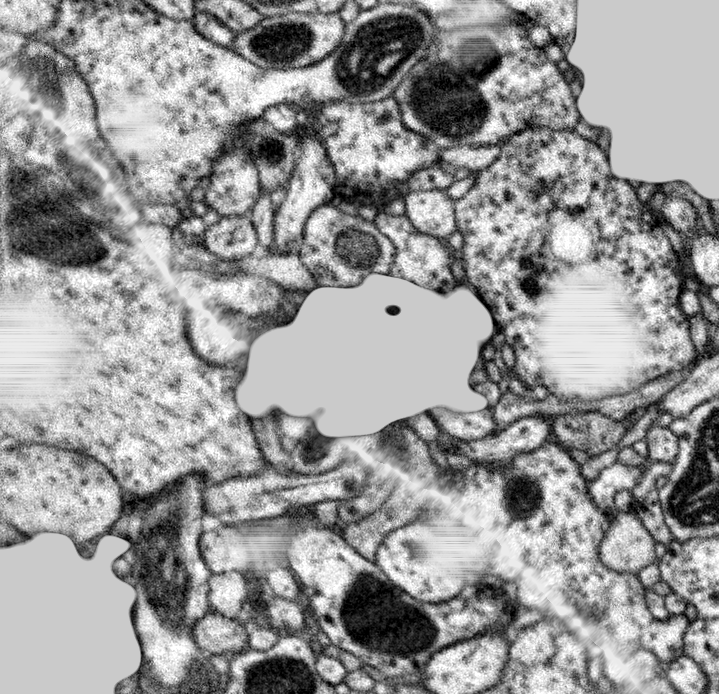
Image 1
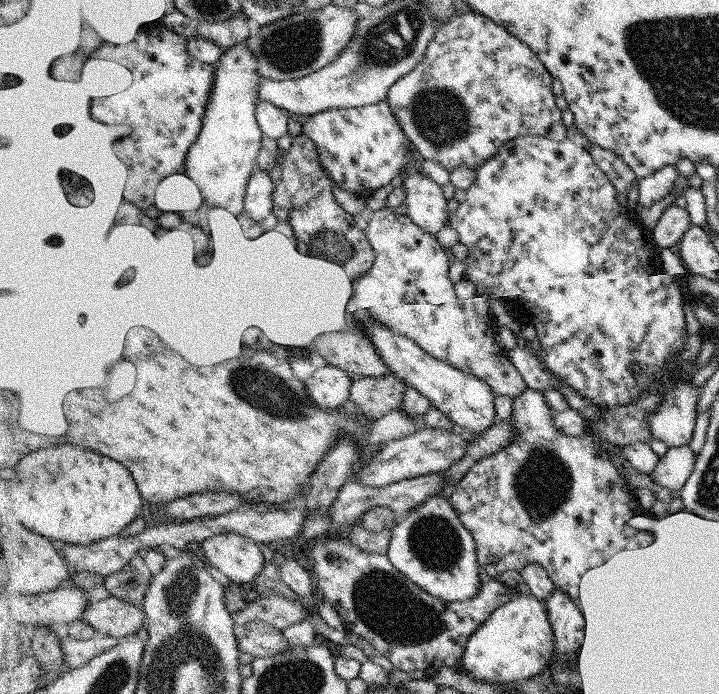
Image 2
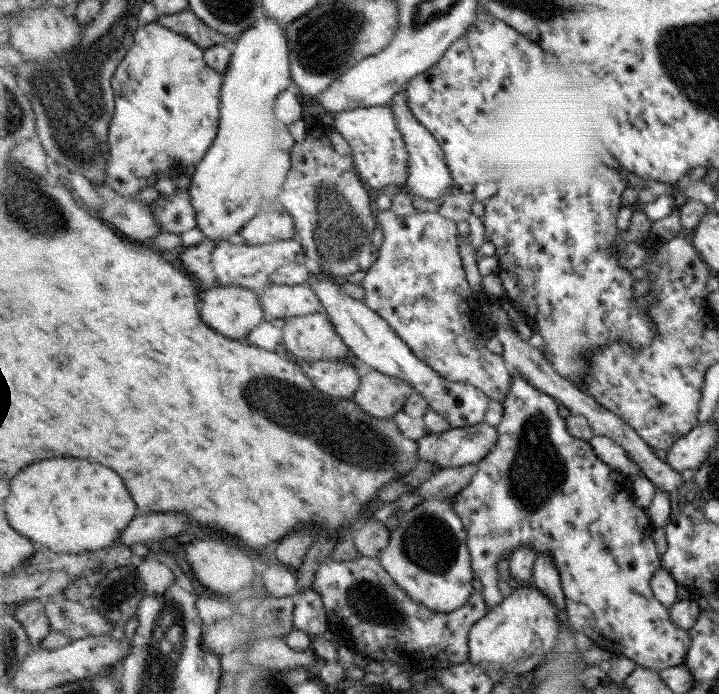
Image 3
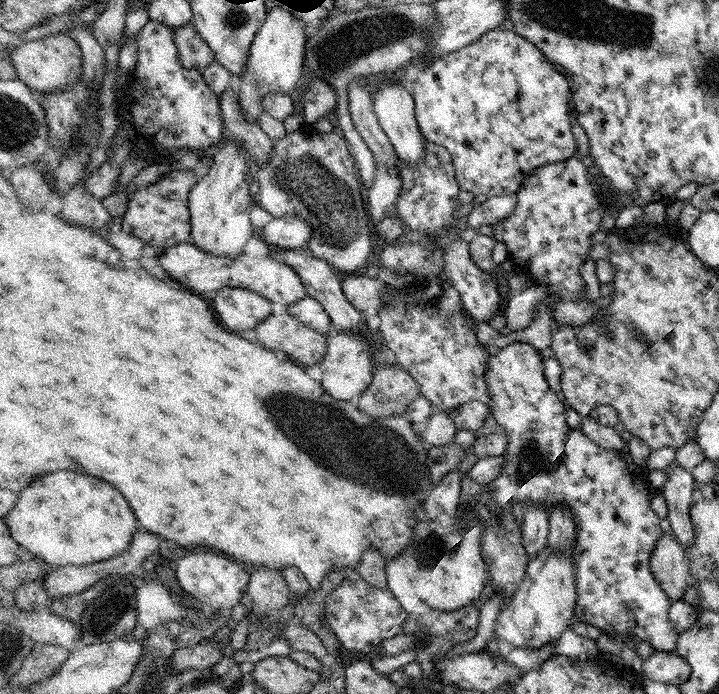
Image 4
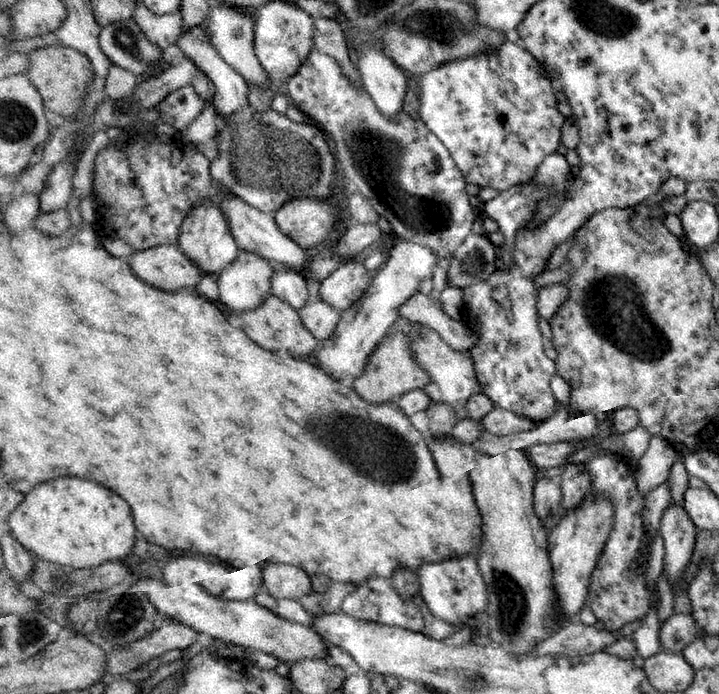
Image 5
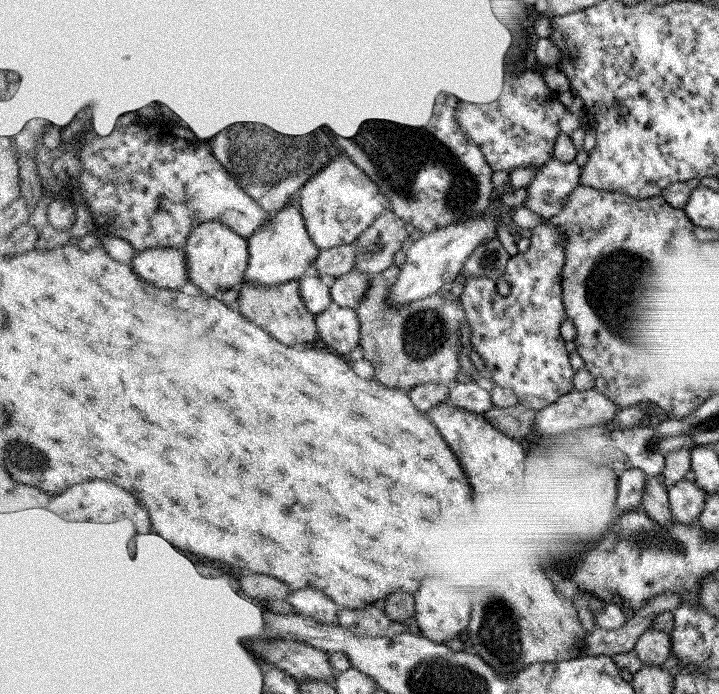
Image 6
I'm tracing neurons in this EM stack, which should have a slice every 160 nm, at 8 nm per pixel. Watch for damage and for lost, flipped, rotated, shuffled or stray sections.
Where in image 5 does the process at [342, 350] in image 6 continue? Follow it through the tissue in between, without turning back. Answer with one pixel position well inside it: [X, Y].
[320, 319]

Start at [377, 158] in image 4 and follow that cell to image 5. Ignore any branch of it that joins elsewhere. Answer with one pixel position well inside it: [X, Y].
[329, 38]

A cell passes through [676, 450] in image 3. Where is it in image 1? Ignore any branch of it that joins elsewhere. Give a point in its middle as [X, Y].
[618, 478]

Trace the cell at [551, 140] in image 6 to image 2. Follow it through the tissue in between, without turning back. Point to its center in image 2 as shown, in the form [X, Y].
[480, 85]

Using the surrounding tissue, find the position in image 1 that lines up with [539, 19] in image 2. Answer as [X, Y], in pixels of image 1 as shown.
[547, 13]

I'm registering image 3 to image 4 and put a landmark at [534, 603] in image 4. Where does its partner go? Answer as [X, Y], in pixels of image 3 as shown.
[528, 611]

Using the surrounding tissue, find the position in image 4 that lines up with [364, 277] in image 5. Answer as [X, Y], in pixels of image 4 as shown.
[372, 281]

